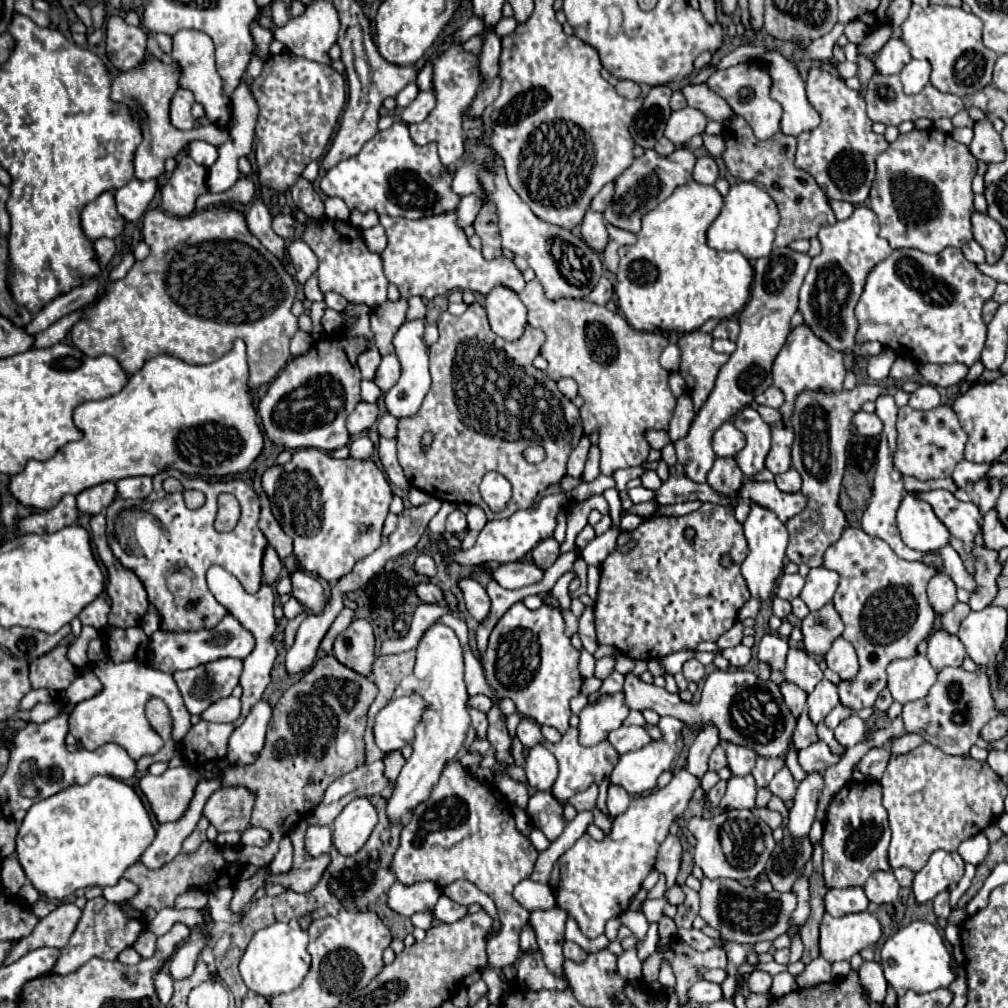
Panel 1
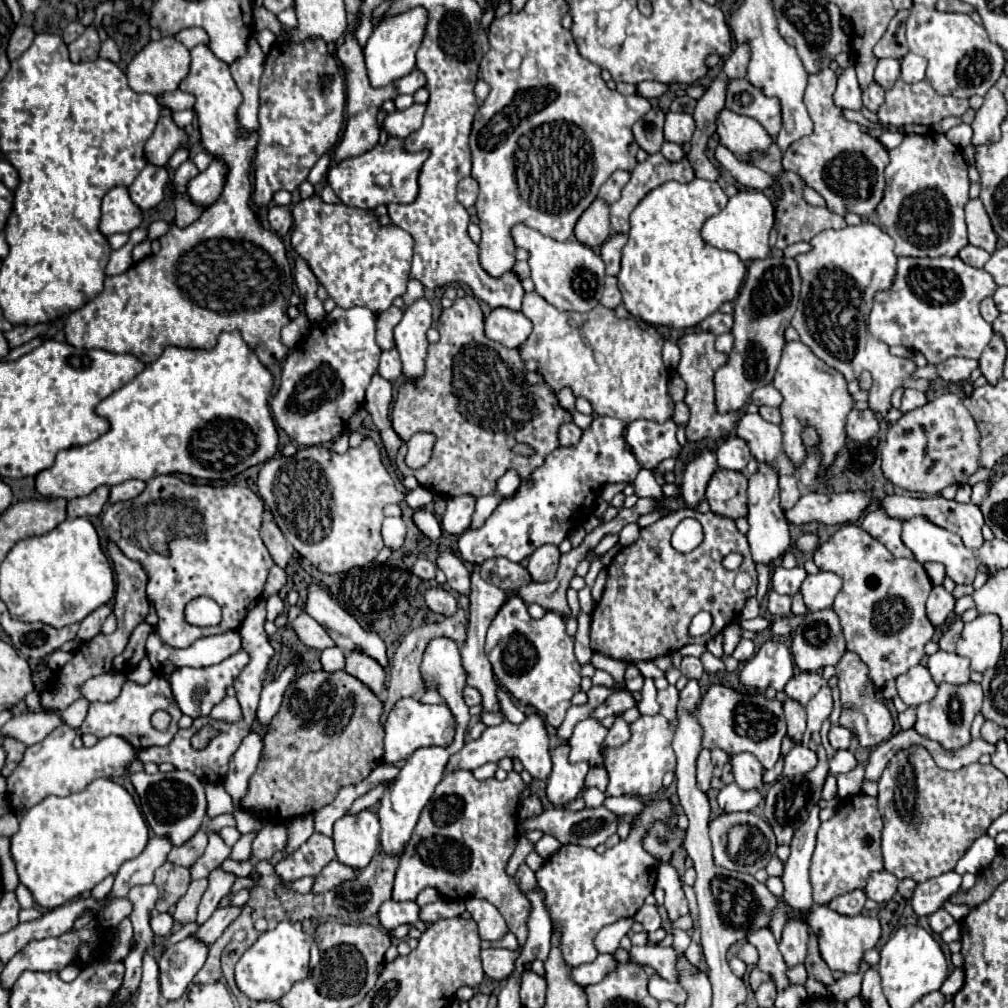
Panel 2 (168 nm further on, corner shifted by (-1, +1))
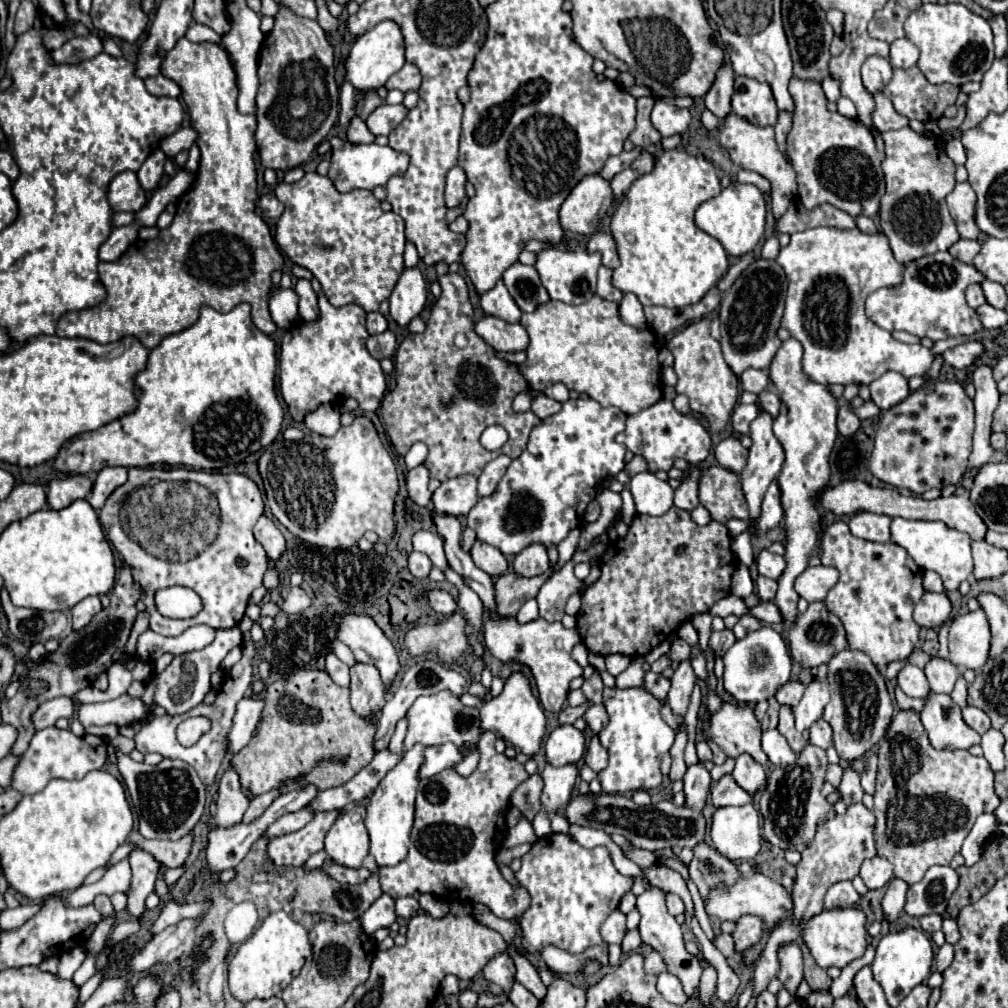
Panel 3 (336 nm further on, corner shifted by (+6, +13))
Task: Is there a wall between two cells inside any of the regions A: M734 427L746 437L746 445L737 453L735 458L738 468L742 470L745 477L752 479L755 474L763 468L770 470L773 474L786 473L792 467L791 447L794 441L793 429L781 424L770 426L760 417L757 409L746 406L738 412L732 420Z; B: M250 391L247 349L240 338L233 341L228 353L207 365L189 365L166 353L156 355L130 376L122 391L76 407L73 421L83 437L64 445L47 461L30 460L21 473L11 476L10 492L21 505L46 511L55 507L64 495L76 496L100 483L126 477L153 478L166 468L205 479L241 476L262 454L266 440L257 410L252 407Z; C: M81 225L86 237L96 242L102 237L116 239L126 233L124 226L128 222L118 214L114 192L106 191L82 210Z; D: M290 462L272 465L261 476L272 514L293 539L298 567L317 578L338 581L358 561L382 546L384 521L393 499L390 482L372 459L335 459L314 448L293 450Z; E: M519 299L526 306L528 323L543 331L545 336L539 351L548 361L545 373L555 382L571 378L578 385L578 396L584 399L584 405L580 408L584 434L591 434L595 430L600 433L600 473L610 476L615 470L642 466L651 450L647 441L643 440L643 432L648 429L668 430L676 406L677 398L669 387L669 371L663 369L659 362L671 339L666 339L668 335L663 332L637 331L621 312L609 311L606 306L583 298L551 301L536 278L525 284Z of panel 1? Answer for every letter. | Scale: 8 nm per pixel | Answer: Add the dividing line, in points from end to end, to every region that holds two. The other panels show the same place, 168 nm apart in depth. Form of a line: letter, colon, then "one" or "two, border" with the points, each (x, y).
A: two, border (771, 426), (770, 447), (764, 459), (764, 467)
B: one
C: one
D: one
E: one

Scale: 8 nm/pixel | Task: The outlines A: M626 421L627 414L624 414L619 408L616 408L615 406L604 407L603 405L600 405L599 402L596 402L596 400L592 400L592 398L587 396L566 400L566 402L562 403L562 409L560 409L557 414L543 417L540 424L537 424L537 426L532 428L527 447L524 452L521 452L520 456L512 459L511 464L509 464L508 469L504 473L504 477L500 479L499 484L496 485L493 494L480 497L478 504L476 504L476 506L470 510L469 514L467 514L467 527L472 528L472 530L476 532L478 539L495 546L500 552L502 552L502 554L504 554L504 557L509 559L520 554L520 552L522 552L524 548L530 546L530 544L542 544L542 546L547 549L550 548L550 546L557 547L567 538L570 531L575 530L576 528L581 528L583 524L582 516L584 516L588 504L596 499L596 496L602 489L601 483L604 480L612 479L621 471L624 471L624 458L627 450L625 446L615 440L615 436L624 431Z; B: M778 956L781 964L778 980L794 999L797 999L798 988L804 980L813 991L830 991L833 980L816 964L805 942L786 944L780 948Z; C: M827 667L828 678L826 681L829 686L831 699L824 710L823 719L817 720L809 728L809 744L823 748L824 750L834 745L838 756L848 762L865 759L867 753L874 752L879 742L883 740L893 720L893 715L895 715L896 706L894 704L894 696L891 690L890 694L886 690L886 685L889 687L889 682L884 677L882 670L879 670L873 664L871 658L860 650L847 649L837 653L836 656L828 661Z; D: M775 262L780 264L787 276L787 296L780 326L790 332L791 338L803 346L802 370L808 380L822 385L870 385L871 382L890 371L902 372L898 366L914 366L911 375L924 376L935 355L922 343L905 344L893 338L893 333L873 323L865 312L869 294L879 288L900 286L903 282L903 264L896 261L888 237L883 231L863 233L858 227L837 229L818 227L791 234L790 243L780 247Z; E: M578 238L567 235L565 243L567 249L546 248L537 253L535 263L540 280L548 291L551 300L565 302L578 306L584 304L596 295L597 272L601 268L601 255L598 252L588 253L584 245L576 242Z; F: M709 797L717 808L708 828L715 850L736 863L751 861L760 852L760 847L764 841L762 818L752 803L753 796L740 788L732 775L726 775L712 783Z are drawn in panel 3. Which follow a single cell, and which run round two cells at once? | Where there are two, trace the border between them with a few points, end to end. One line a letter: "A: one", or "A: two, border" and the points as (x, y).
A: one
B: two, border (799, 943), (802, 961), (804, 979)
C: two, border (823, 718), (831, 727), (833, 744)
D: one
E: one
F: two, border (751, 803), (720, 806), (717, 808)

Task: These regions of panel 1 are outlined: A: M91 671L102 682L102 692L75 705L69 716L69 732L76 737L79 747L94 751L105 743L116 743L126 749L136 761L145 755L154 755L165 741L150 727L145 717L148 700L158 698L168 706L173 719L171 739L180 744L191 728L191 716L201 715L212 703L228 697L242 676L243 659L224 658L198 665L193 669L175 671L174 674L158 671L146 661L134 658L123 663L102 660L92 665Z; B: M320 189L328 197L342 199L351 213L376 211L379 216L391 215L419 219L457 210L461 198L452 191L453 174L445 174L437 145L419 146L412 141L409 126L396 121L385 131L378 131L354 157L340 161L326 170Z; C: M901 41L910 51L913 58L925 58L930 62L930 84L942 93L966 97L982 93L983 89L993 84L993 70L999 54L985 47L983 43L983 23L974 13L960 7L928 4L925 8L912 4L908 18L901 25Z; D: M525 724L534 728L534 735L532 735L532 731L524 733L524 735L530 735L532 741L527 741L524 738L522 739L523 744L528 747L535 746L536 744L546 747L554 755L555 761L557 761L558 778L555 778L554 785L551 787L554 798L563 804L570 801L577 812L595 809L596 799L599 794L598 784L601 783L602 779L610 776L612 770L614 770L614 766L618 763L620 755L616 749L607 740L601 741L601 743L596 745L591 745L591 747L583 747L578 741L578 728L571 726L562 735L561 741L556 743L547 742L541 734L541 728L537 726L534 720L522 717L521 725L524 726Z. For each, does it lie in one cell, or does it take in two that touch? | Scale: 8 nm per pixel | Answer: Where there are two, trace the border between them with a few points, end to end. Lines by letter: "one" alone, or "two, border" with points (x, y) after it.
A: two, border (173, 674), (172, 678), (181, 695), (183, 704), (191, 715)
B: one
C: one
D: two, border (597, 784), (594, 781), (592, 782), (583, 791), (576, 792), (570, 800)

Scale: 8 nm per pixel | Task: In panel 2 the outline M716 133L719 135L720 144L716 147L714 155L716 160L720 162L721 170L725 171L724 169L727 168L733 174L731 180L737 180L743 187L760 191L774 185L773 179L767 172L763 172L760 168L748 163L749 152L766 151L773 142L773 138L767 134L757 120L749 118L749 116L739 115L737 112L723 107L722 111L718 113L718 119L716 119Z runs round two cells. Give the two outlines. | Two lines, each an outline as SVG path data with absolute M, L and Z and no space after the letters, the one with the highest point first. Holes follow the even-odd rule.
M725 107L718 113L716 133L719 135L719 143L745 163L748 163L749 152L766 151L773 142L773 138L757 120Z
M718 144L715 150L715 158L720 162L721 170L727 168L733 176L731 180L737 180L746 188L754 190L764 190L774 185L773 179L767 172L763 172L760 168L752 166L750 163L741 162L731 150L723 147L723 144Z

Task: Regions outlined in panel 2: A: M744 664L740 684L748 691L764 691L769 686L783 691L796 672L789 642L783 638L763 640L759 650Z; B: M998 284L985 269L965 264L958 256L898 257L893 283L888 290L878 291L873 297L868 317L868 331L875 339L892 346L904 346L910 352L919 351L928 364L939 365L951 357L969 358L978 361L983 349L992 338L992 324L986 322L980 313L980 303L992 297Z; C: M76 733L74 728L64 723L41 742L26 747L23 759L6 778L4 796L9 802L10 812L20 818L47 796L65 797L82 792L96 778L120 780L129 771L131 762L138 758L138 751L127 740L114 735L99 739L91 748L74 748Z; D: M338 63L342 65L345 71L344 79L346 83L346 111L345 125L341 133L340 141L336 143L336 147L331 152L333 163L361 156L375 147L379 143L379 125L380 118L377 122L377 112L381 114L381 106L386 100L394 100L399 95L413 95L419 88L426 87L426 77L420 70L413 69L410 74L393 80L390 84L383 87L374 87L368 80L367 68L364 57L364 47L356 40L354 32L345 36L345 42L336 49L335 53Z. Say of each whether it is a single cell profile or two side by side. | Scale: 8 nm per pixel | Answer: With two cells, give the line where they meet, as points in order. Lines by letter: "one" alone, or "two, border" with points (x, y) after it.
A: one
B: one
C: one
D: one

